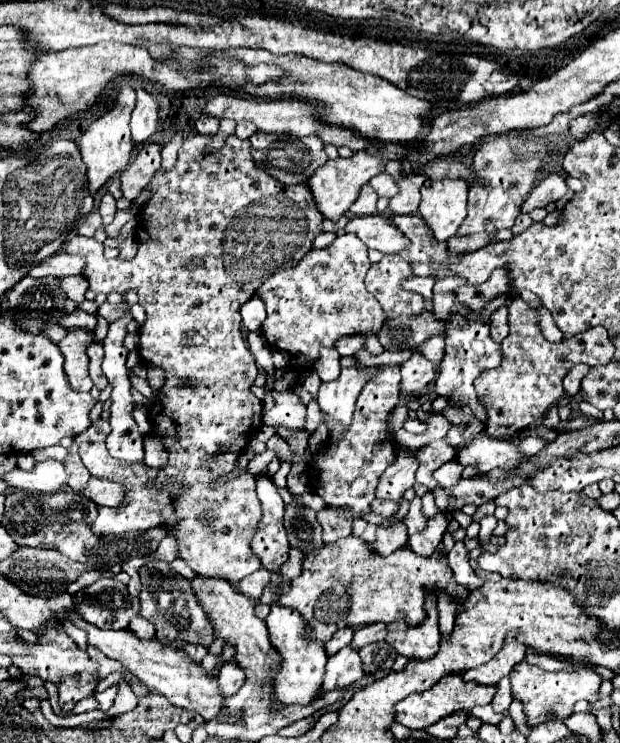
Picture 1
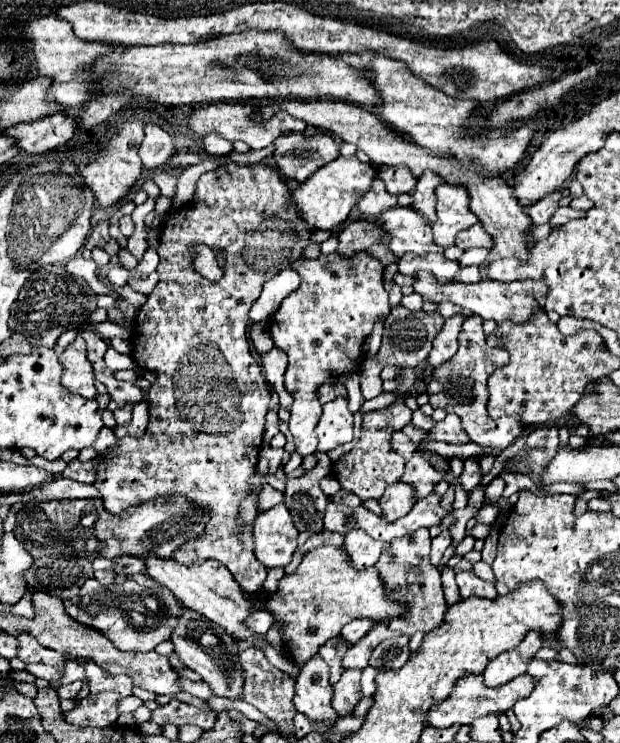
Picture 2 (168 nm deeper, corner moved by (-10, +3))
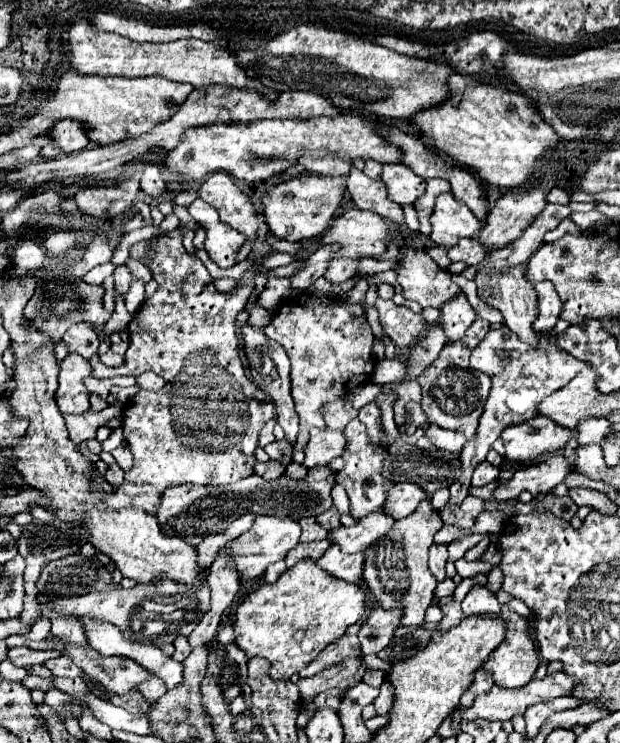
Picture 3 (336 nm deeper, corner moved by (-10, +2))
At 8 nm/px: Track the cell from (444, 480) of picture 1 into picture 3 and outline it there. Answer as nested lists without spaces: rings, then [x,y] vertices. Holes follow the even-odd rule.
[[[482,461],[476,469],[474,469],[474,475],[472,475],[472,487],[484,487],[488,485],[490,481],[494,481],[498,477],[500,469],[490,465],[488,461]]]

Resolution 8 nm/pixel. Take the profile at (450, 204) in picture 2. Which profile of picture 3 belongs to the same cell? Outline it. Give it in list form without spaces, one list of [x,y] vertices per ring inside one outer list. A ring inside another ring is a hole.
[[[452,193],[438,195],[430,223],[430,239],[446,249],[454,247],[462,237],[474,237],[482,229],[474,213],[466,205],[458,203]]]

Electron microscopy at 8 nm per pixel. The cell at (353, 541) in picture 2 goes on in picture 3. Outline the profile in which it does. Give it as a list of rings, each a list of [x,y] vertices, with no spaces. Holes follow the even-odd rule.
[[[334,543],[328,547],[328,551],[318,559],[318,565],[322,569],[326,569],[328,573],[336,575],[338,579],[350,581],[350,583],[362,583],[362,573],[364,573],[364,561],[366,555],[354,553],[354,555],[346,555],[340,551],[340,547]]]

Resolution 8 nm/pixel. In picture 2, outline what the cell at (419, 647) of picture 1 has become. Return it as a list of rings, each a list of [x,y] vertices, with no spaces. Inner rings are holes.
[[[426,528],[416,530],[408,538],[396,538],[388,544],[388,548],[382,552],[382,558],[376,562],[378,576],[384,580],[386,594],[392,600],[398,600],[398,604],[406,606],[406,612],[398,618],[392,618],[388,628],[402,632],[406,636],[412,636],[414,632],[432,632],[436,630],[446,612],[446,600],[442,594],[442,582],[440,572],[436,566],[430,564],[430,534]]]

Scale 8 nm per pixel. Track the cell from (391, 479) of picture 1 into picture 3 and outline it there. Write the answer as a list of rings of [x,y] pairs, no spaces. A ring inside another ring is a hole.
[[[380,507],[378,511],[372,511],[370,515],[362,517],[354,527],[338,527],[330,531],[328,539],[332,543],[338,543],[346,553],[366,551],[374,541],[378,541],[392,529],[394,521],[396,519],[386,513],[384,507]]]

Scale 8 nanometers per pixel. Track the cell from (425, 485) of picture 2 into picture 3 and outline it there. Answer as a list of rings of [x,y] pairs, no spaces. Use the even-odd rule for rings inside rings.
[[[396,483],[388,497],[386,497],[386,511],[390,511],[390,515],[394,515],[396,519],[402,519],[402,517],[408,517],[416,511],[416,507],[428,499],[428,493],[416,485],[416,483]]]

